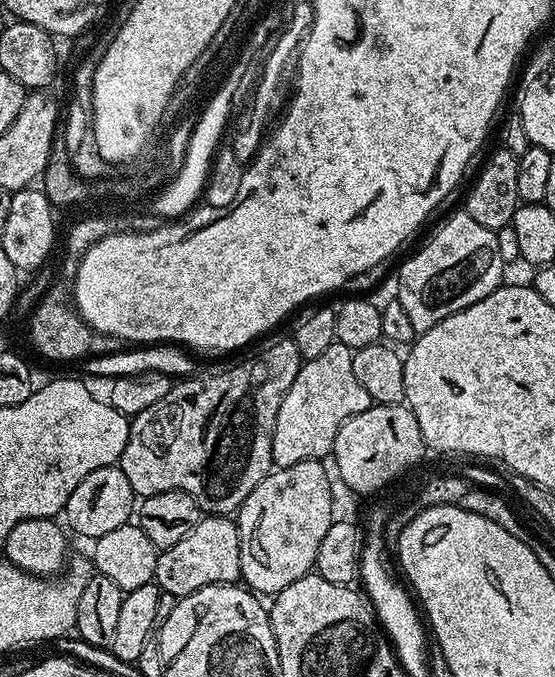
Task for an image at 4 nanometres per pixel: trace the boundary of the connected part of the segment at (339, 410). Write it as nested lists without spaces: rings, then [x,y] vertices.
[[[337,342],[326,346],[318,358],[301,363],[290,390],[286,390],[286,398],[282,398],[282,406],[278,406],[272,439],[272,462],[276,468],[327,457],[340,427],[354,414],[372,407],[370,394],[354,375],[352,353],[353,349]]]

